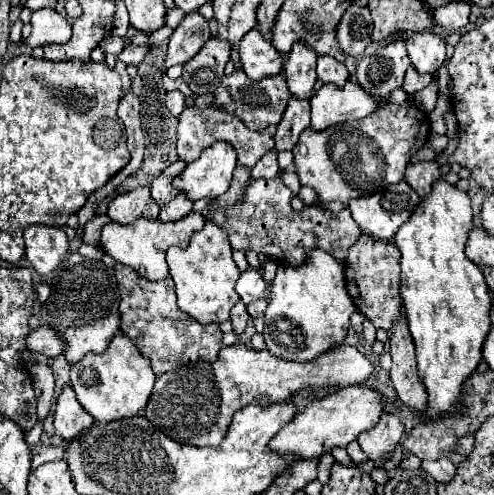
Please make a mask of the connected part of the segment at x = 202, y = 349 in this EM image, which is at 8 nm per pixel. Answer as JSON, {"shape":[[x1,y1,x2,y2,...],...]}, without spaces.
{"shape":[[121,263,115,265,115,277,121,293,121,305,119,305,121,331,135,341,135,345,143,355,151,359,155,375,177,369,181,365,195,363,199,359,213,361,217,357,219,349,223,347,221,343,223,333,219,325,201,325,193,321,189,315,181,313,181,309,177,309,175,303,171,277,151,283,147,279,141,279,133,269]]}

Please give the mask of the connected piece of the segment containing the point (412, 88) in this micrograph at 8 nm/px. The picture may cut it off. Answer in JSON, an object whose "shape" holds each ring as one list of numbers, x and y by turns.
{"shape":[[409,67,407,69,407,73,405,73,405,81,403,81,403,89,407,91,407,93,417,93,419,89,423,89,423,87,427,87,429,83,433,81,433,77,427,73,427,75,421,75,421,73,417,73,413,67]]}

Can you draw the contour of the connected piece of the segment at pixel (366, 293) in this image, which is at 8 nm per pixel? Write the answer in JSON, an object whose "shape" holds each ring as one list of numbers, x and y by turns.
{"shape":[[361,235,359,241,349,249,345,259,347,289,355,307,375,325,375,329,389,331,401,317,401,295,399,295,399,249,393,241,381,241,369,235]]}

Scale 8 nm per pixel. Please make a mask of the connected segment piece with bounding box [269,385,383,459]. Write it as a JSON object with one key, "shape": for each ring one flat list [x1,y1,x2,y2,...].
{"shape":[[367,385,341,387,339,391,323,399,317,399,313,405,305,407,305,411,297,413,295,419,273,437,269,447,277,453,293,453,301,459,311,459,331,451,333,447,349,445,363,431,377,425,381,413,383,413,383,393,379,389,371,389]]}

